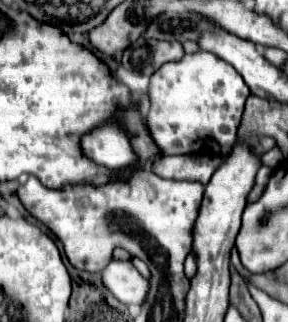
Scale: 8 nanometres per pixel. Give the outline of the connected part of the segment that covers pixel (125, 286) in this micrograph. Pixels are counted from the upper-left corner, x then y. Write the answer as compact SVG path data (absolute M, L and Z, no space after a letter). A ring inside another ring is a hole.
M111 258L111 262L101 270L103 286L125 304L141 304L149 290L147 278L143 278L129 260Z

